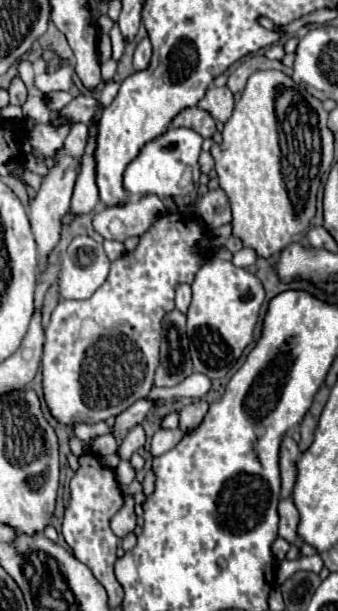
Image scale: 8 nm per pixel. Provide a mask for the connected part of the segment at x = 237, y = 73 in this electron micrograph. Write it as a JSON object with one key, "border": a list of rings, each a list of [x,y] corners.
{"border":[[[255,54],[255,56],[245,58],[235,70],[231,70],[229,80],[227,80],[227,88],[229,88],[233,94],[239,94],[239,92],[243,92],[245,82],[247,82],[247,78],[249,78],[253,72],[257,72],[257,70],[269,70],[269,68],[277,68],[277,70],[281,70],[281,72],[285,72],[285,74],[291,74],[291,72],[293,72],[291,68],[283,66],[279,60],[269,60],[269,58],[263,56],[263,54]]]}

